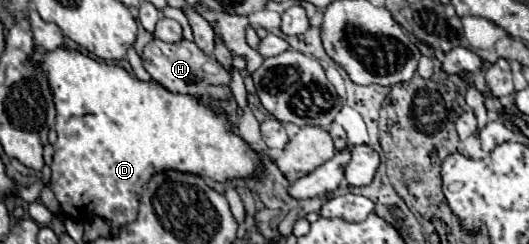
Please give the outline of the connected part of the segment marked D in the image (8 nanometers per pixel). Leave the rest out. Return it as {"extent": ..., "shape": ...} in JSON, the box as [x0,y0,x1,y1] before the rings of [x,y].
{"extent":[35,48,259,226],"shape":[[[37,48],[35,60],[43,62],[43,68],[49,72],[55,94],[57,142],[53,144],[55,158],[51,164],[49,188],[55,192],[65,216],[75,218],[75,210],[79,210],[79,214],[95,214],[113,226],[123,226],[137,218],[141,186],[153,172],[171,168],[225,182],[253,176],[259,168],[259,158],[253,148],[231,134],[231,128],[221,114],[203,106],[203,102],[195,102],[195,98],[171,94],[155,82],[141,82],[119,66],[97,62],[75,50],[59,48],[55,52],[45,52],[43,48]]]}

